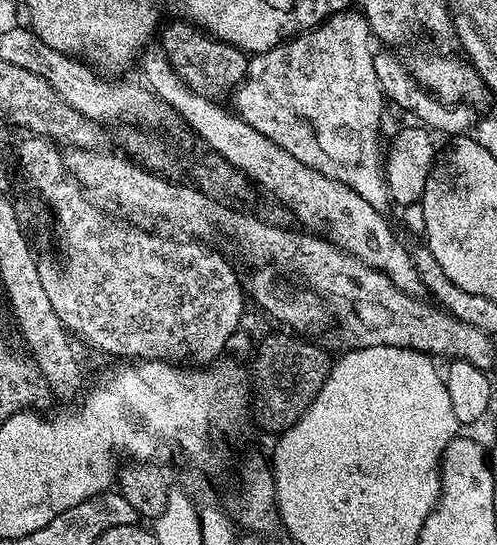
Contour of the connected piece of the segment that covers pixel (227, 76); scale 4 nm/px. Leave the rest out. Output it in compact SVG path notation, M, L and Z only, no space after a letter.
M174 19L162 26L161 48L172 64L174 71L194 92L212 99L223 99L242 83L247 74L248 54L235 45L211 36L190 21Z

